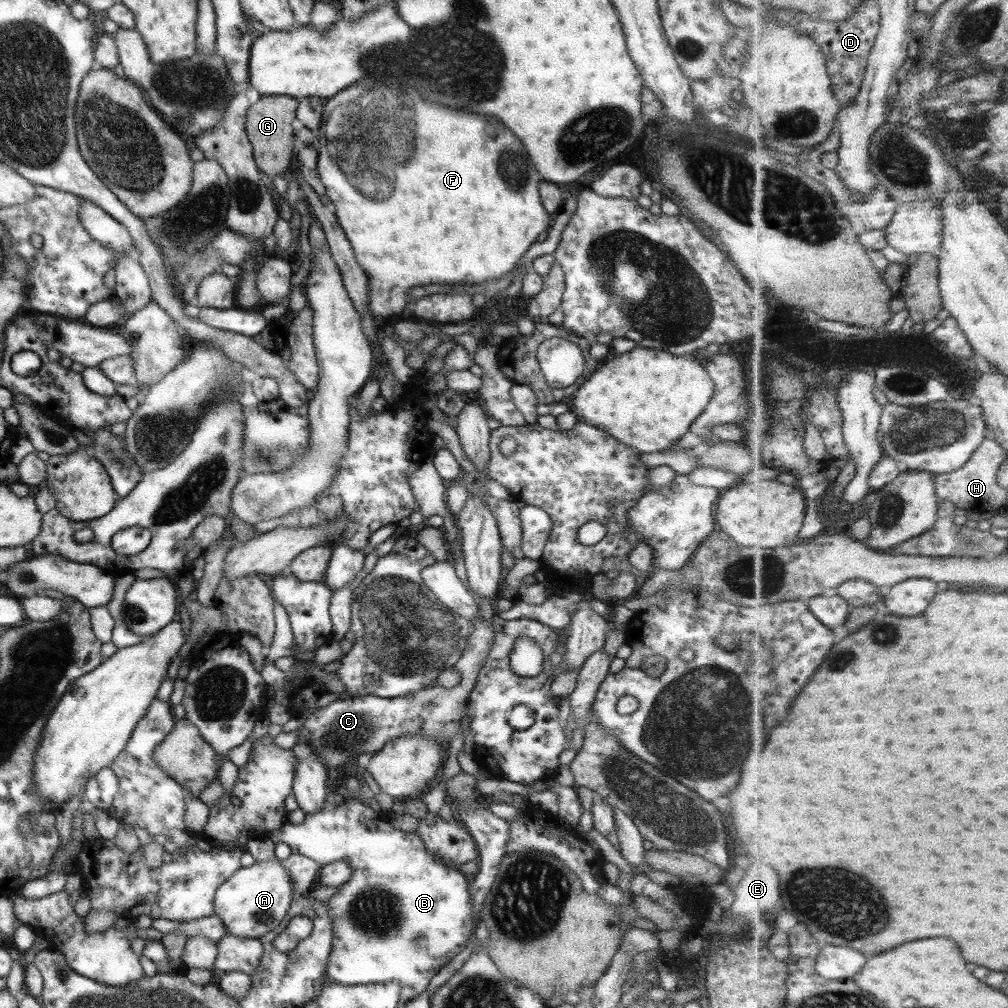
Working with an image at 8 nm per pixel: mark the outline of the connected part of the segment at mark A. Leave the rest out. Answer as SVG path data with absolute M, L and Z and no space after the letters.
M274 858L264 863L255 862L248 867L239 867L217 886L213 897L213 915L222 920L226 934L259 939L281 922L293 902L293 885L286 873L288 870L278 862Z

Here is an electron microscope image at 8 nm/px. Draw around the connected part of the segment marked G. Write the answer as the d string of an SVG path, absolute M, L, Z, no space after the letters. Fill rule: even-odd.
M262 96L248 108L245 119L245 133L250 141L252 156L257 166L265 176L286 176L291 167L291 151L293 146L293 132L291 122L295 120L298 101L290 96Z

